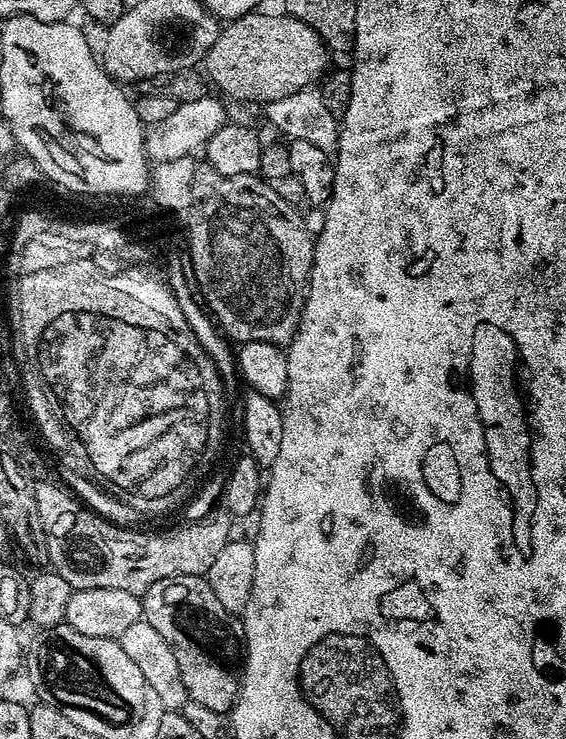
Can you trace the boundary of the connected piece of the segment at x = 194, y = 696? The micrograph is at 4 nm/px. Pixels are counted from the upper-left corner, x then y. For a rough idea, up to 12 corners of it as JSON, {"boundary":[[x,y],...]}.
{"boundary":[[204,576],[142,593],[193,704],[231,713],[244,621]]}

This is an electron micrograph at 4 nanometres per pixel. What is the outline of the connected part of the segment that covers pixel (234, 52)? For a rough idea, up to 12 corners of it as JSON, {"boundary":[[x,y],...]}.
{"boundary":[[253,10],[210,60],[271,102],[315,85],[325,37],[297,16]]}

